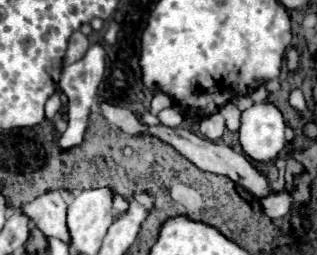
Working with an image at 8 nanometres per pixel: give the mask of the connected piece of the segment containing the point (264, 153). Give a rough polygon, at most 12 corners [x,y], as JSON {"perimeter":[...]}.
{"perimeter":[[270,101],[240,117],[250,159],[270,163],[286,147],[286,123]]}

